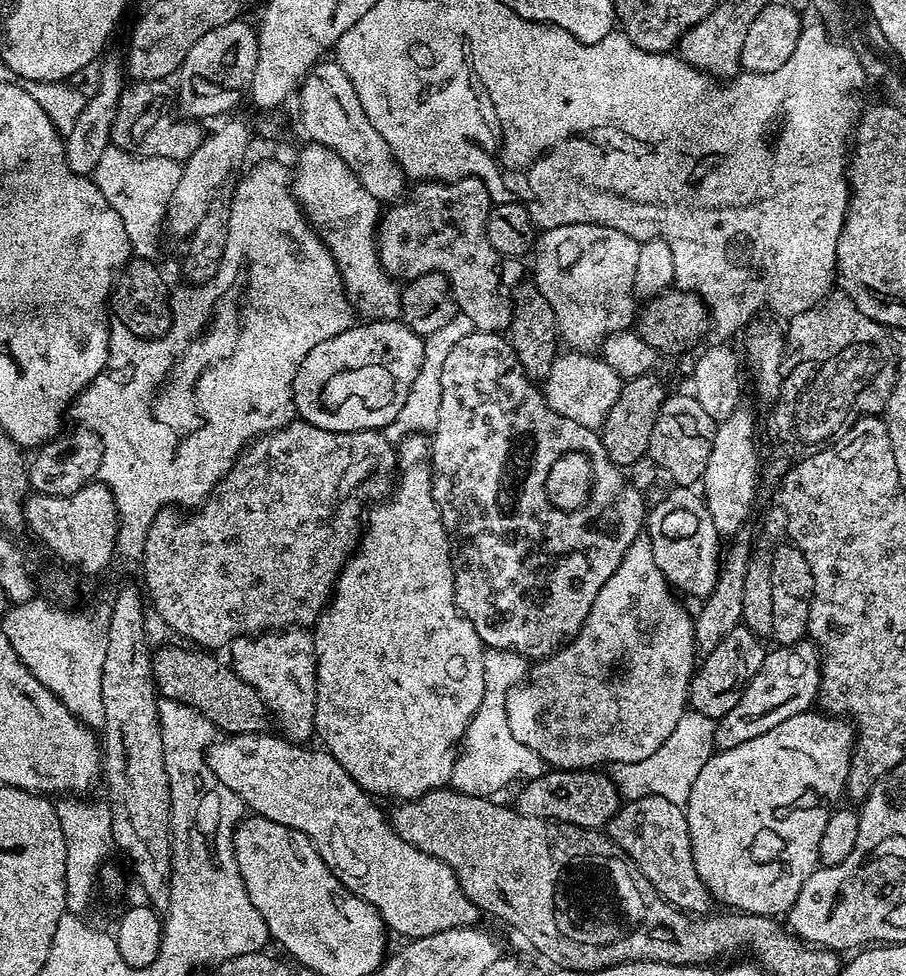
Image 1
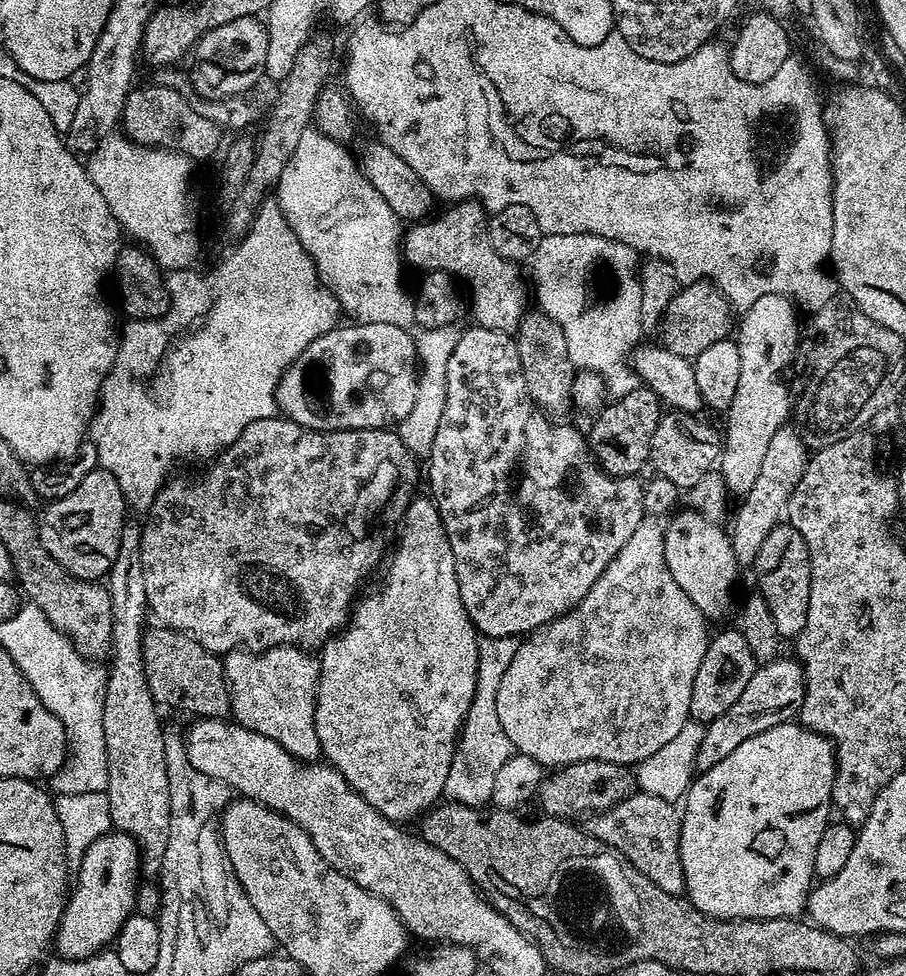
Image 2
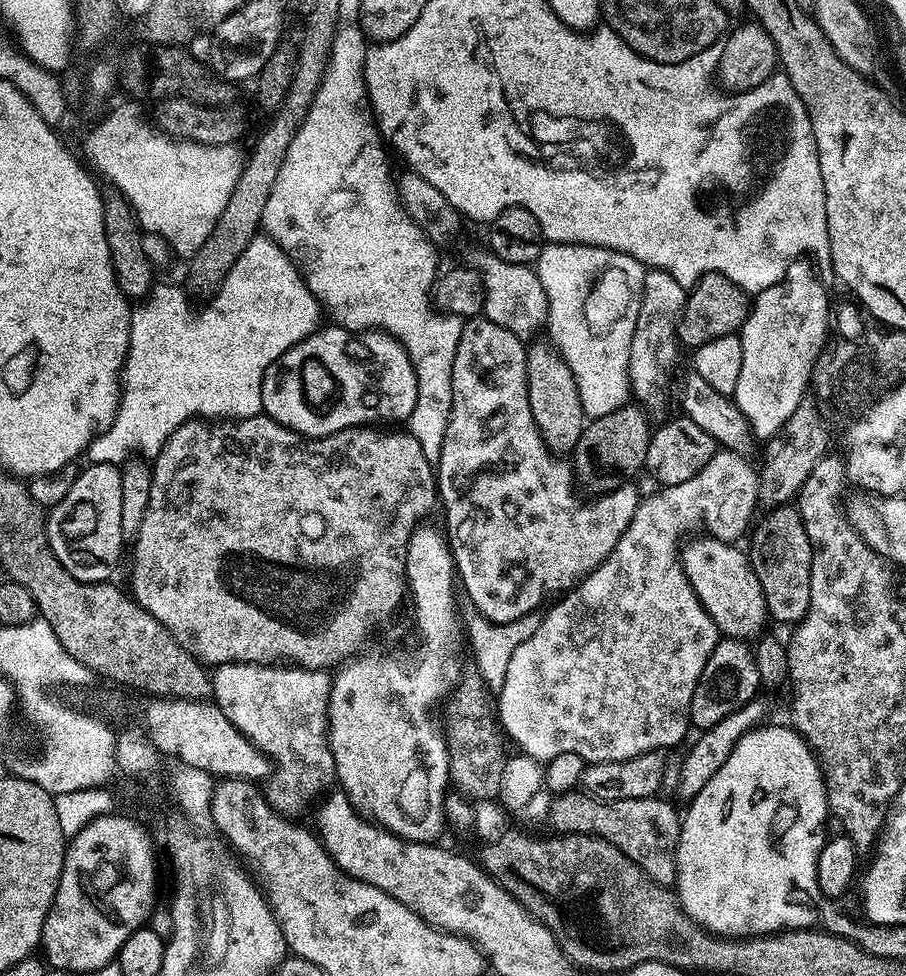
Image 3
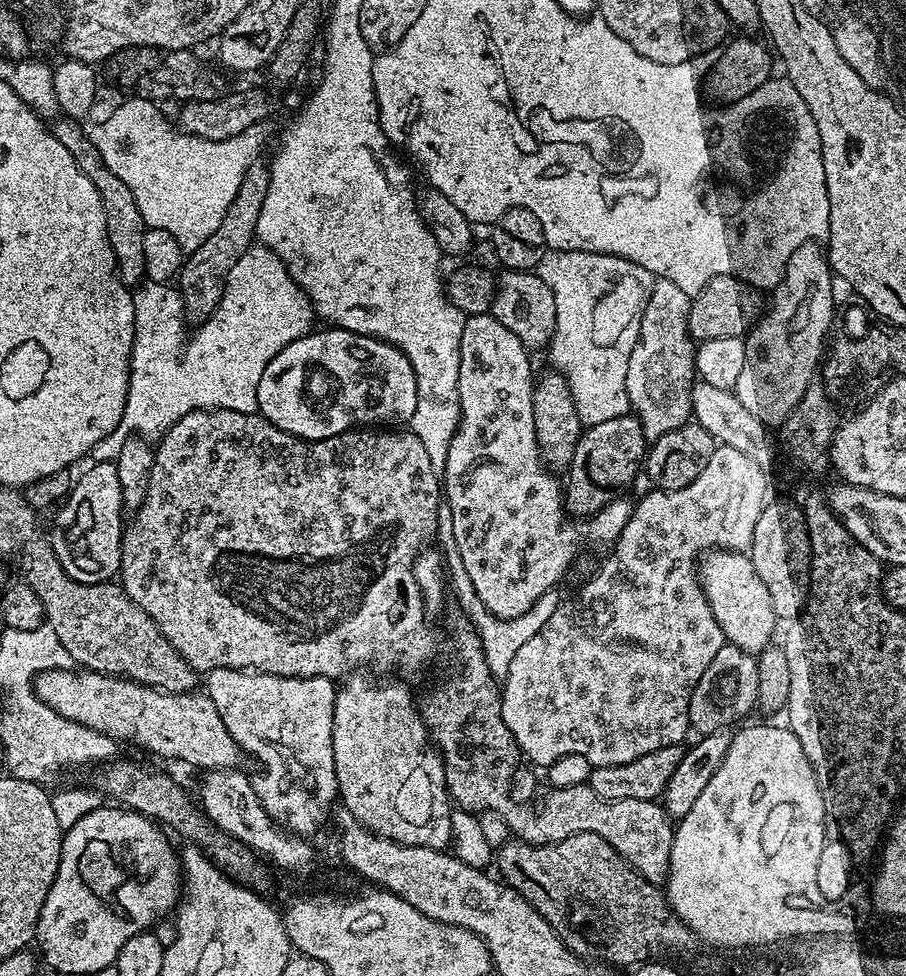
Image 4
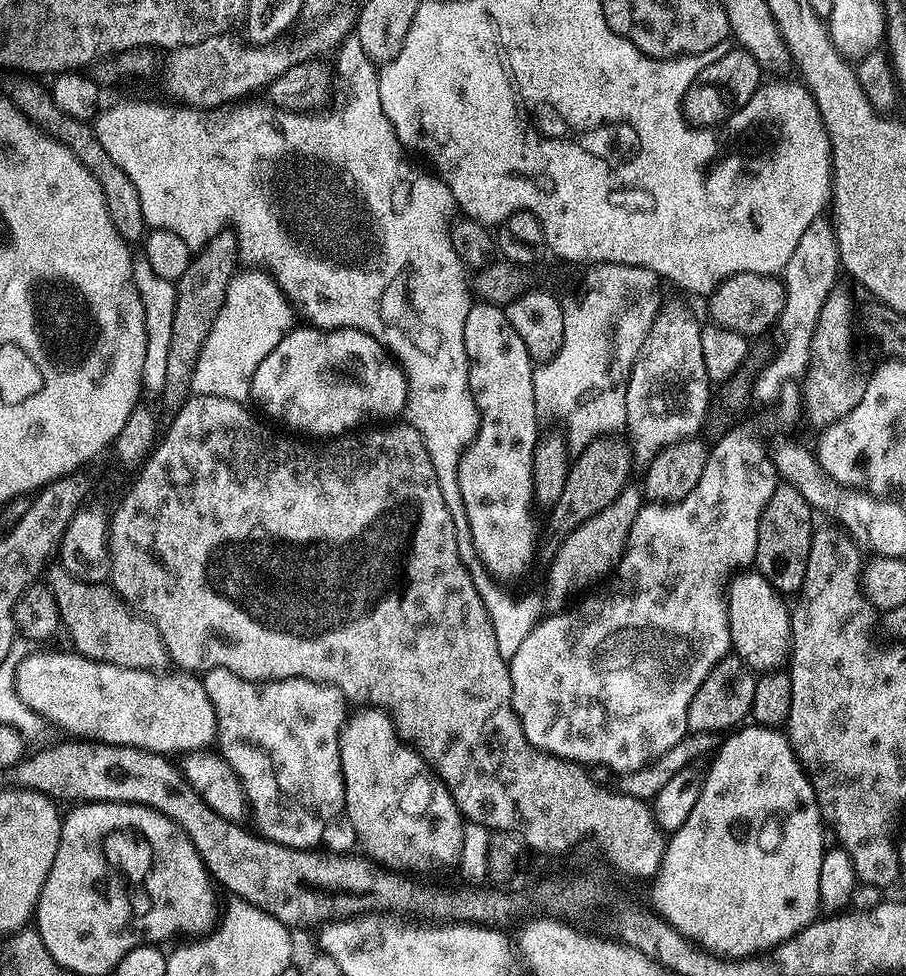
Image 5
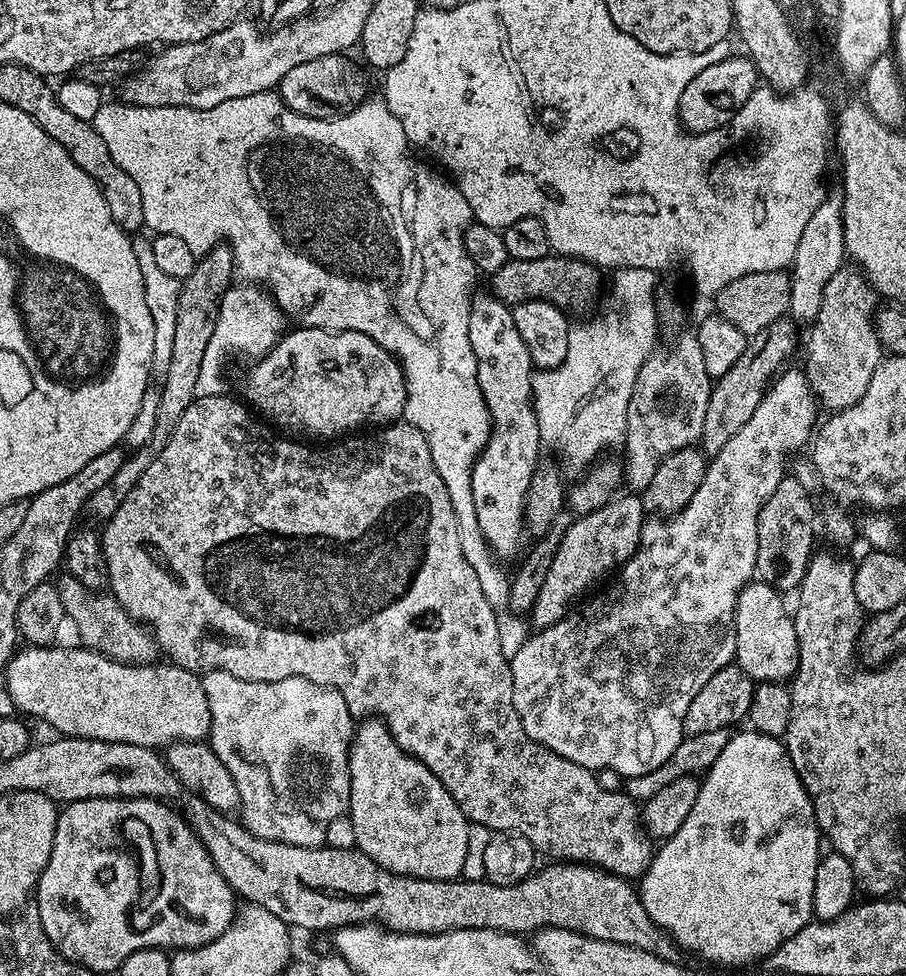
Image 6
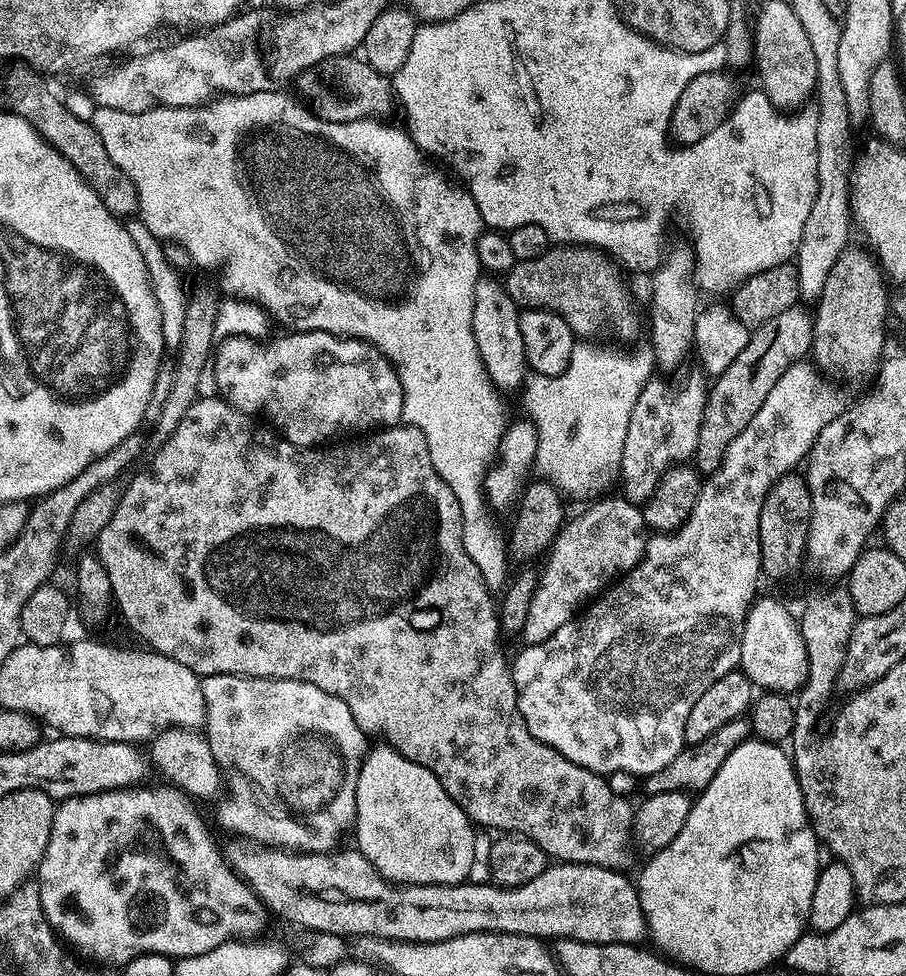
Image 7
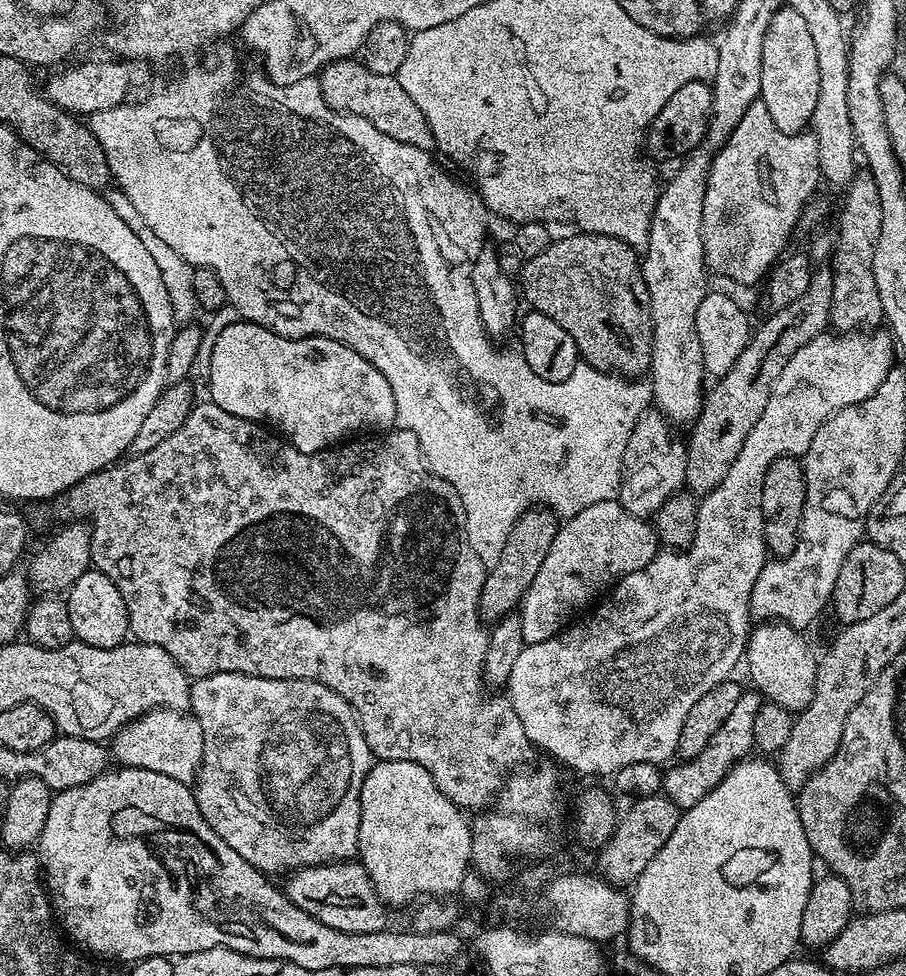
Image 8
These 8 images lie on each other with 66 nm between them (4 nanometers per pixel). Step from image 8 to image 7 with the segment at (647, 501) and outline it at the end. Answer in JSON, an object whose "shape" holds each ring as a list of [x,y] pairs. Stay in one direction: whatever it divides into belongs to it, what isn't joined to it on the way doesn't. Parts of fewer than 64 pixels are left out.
{"shape":[[[659,378],[646,382],[642,394],[638,394],[638,402],[634,402],[630,426],[626,426],[626,446],[622,446],[618,488],[621,488],[619,491],[625,500],[644,505],[671,468],[683,465],[694,456],[708,391],[706,384],[700,380],[692,380],[680,389],[671,388]]]}

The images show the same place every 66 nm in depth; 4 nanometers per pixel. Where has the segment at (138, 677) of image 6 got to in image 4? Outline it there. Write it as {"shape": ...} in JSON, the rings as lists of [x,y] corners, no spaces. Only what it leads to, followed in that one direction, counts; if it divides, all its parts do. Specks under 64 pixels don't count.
{"shape":[[[49,670],[36,677],[34,681],[36,697],[46,706],[50,706],[57,714],[73,720],[114,741],[133,740],[140,748],[153,752],[156,756],[165,756],[168,760],[181,760],[184,764],[193,764],[199,770],[214,768],[236,768],[242,753],[238,742],[230,738],[230,730],[226,730],[226,722],[218,714],[214,702],[207,694],[199,691],[161,692],[158,688],[147,688],[133,680],[125,680],[119,676],[107,676],[102,672],[87,670]]]}

